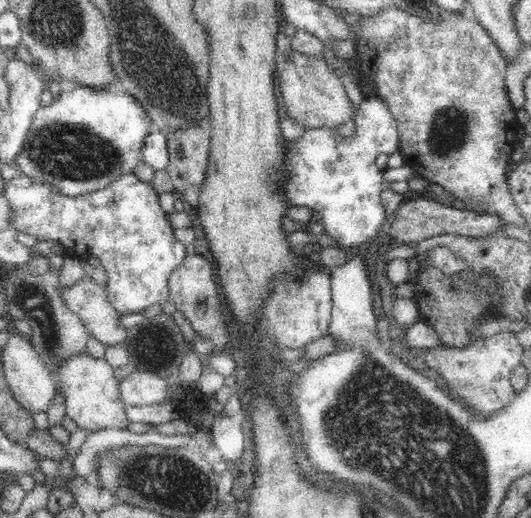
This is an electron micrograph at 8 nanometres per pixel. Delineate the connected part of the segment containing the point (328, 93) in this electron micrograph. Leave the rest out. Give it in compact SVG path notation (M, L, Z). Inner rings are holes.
M292 53L284 63L284 69L278 71L278 83L287 115L304 127L331 127L336 129L344 121L355 119L356 110L350 102L342 81L322 58L308 57L302 53Z

